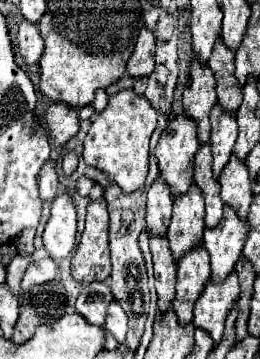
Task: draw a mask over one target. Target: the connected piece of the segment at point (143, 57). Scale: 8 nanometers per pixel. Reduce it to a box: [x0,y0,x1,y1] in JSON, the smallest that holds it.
[127,28,155,78]

